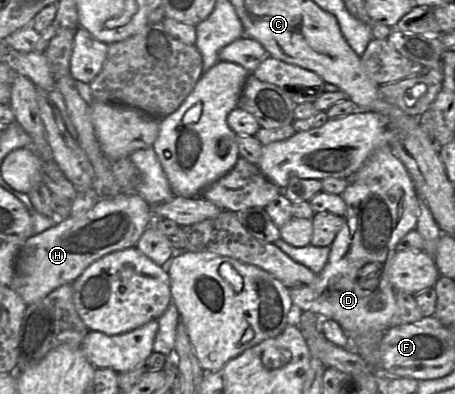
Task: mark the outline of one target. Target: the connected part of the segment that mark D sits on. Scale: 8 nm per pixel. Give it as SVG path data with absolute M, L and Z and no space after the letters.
M390 146L375 150L364 165L347 177L346 181L347 186L340 194L346 203L344 224L330 245L326 265L317 274L313 283L289 290L296 308L313 312L320 318L323 316L336 321L351 341L367 333L385 332L392 325L397 312L396 290L390 283L388 270L397 252L396 246L400 239L416 229L419 196L408 171L403 163L392 154Z

